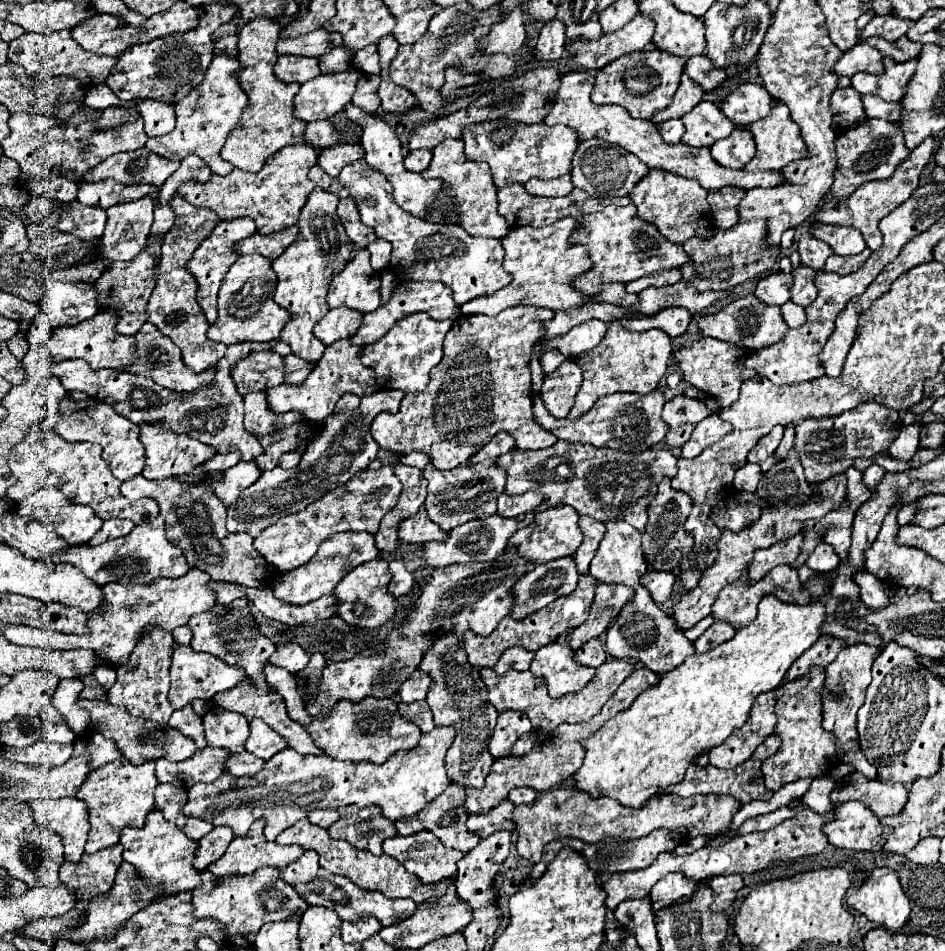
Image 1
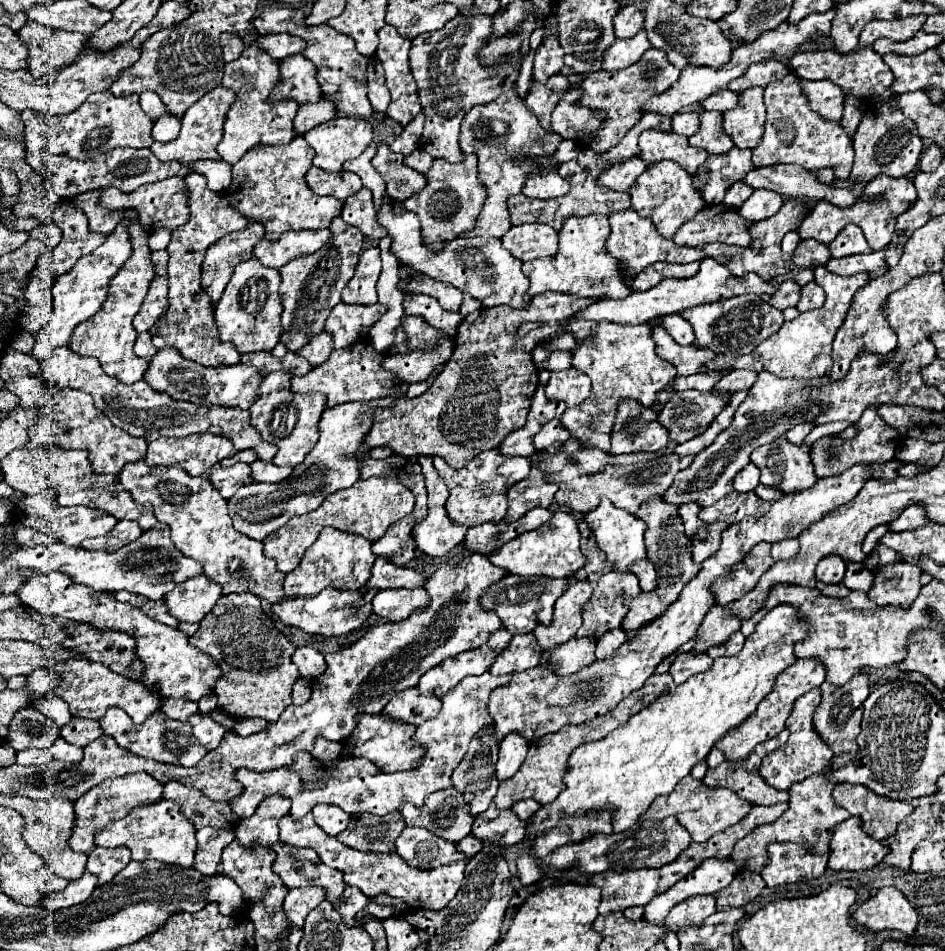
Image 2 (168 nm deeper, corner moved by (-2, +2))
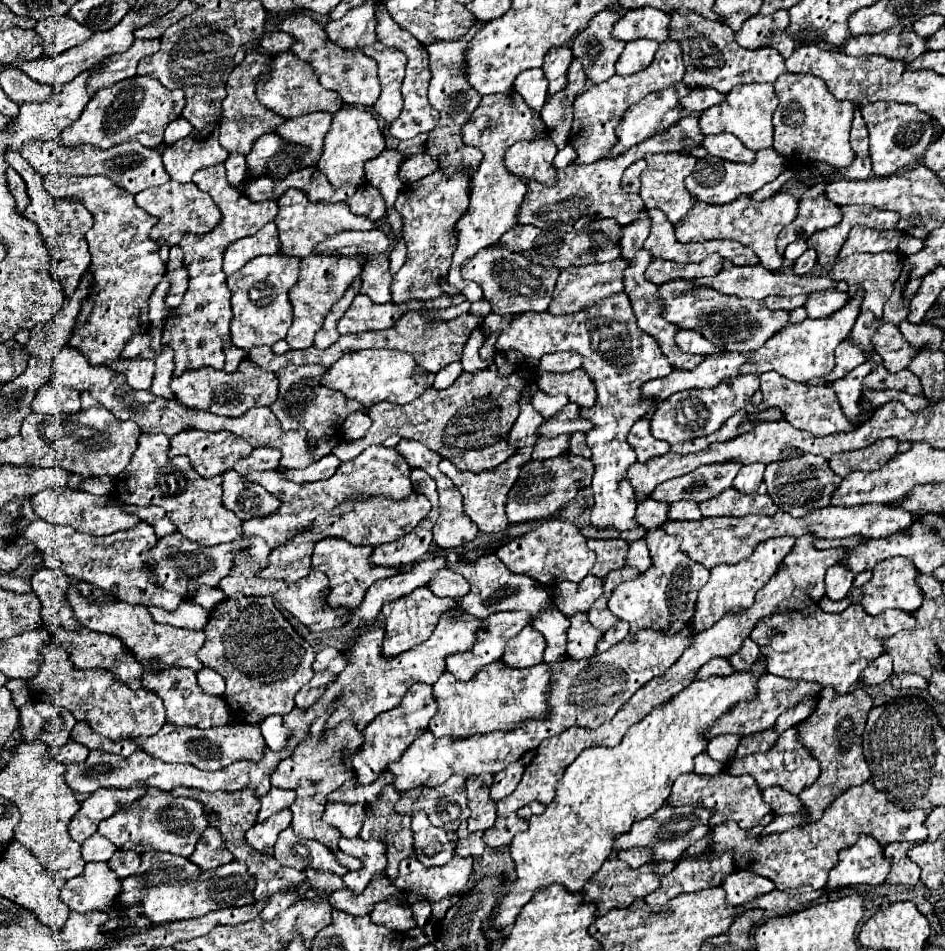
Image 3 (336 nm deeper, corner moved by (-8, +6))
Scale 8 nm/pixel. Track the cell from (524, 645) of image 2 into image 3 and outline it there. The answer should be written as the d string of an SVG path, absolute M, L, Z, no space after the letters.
M527 625L507 643L503 661L511 669L525 669L529 665L541 663L543 651L545 651L545 637Z

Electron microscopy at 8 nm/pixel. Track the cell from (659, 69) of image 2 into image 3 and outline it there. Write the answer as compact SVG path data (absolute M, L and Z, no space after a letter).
M667 39L659 45L659 51L653 59L653 63L629 77L621 77L615 75L599 85L591 85L583 95L579 95L573 103L575 109L575 119L573 119L573 129L571 129L571 137L569 143L571 147L577 151L577 157L573 163L581 165L581 163L595 163L599 161L609 149L613 149L615 145L615 127L619 125L621 117L625 115L625 109L629 109L629 105L639 103L647 93L653 93L657 89L675 85L683 79L685 67L683 67L683 59L681 59L681 45L675 39Z

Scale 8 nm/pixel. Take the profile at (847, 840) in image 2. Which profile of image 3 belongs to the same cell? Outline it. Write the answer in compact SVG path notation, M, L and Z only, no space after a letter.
M861 835L859 841L843 849L839 863L829 871L827 889L843 889L849 885L881 885L891 869L891 861L883 855L881 845L873 837Z

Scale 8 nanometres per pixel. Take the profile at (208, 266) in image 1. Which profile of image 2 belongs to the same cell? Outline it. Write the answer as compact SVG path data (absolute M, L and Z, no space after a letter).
M251 223L247 229L239 233L229 233L207 249L201 285L211 297L213 305L217 305L235 265L253 255L253 247L259 239L263 239L263 225Z

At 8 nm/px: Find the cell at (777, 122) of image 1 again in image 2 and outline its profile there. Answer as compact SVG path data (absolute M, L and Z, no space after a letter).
M787 75L765 87L765 107L767 107L765 133L759 145L753 149L755 167L777 165L777 163L797 163L807 171L833 167L837 179L847 179L853 167L851 137L843 131L839 123L825 121L809 109L807 99L801 93L795 75Z

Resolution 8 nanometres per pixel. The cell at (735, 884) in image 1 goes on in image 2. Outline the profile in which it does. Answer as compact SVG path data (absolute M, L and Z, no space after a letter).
M737 873L735 879L715 895L717 899L717 911L725 907L743 907L757 895L761 895L765 887L765 881L761 879L759 873Z

